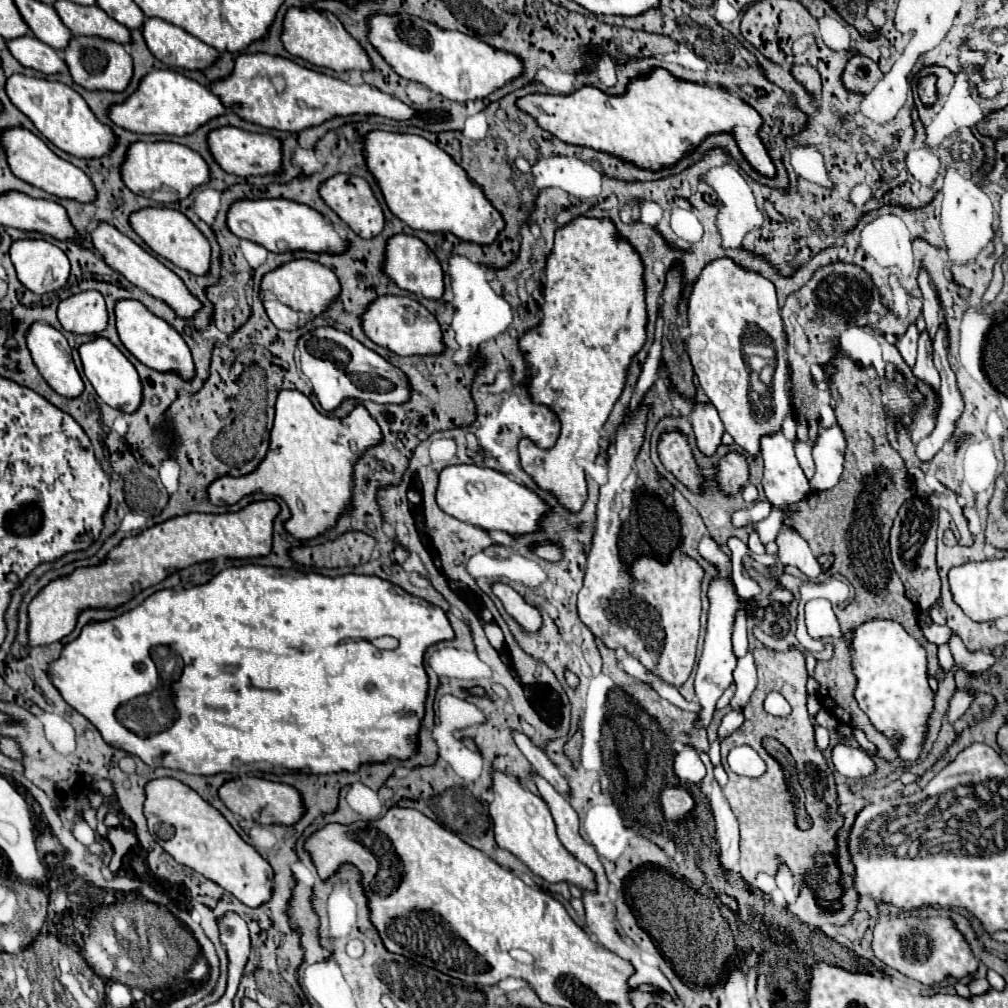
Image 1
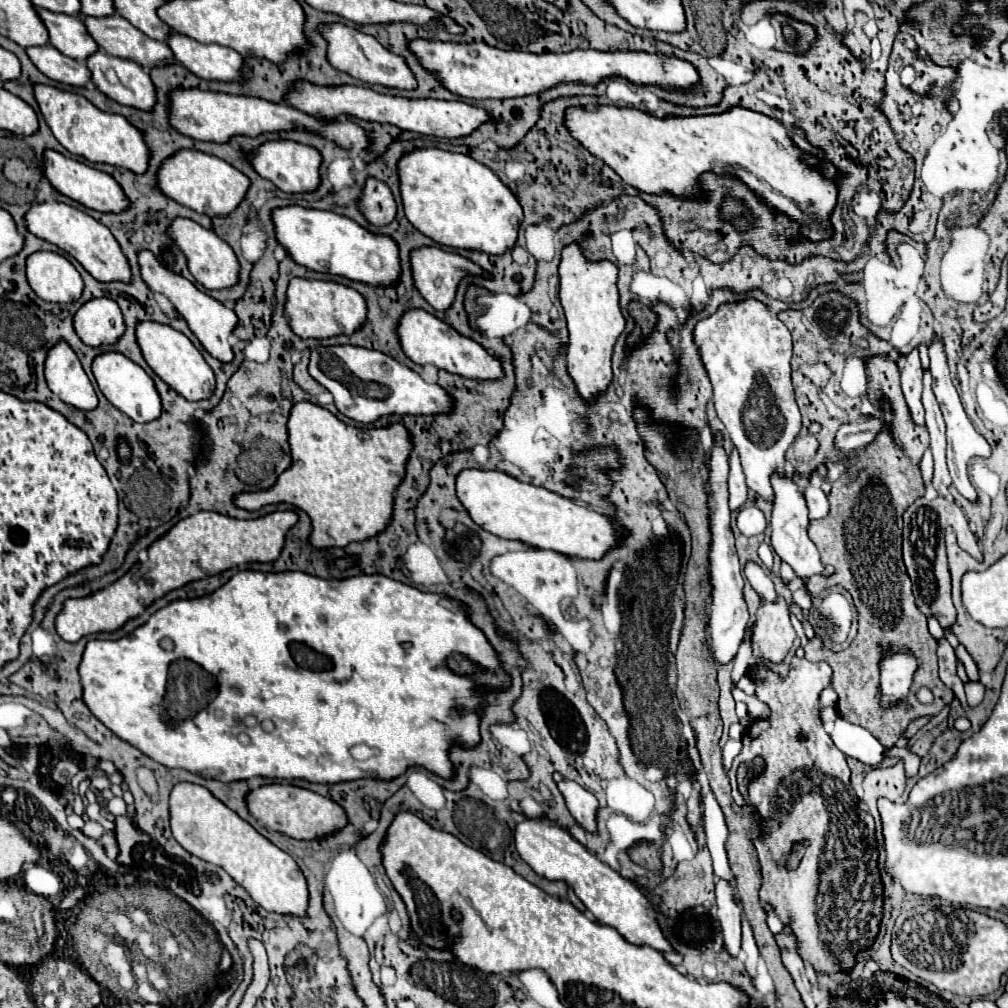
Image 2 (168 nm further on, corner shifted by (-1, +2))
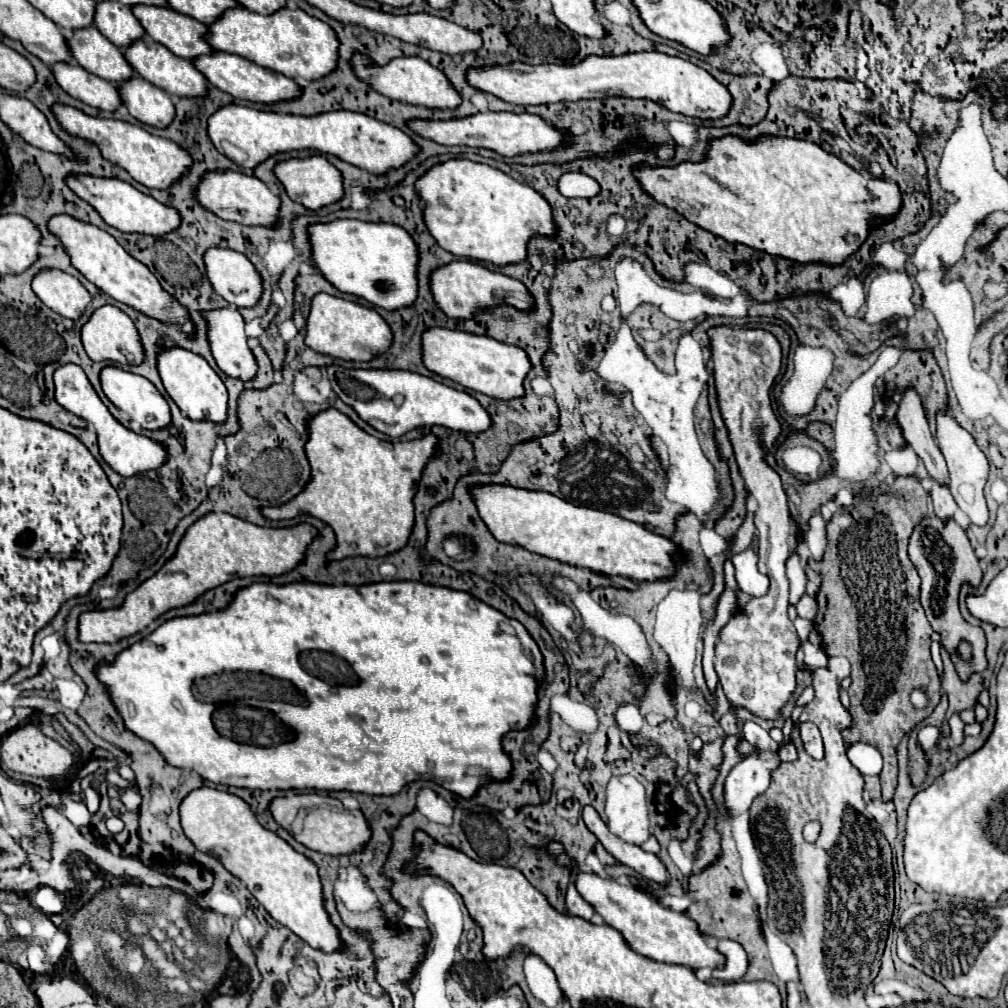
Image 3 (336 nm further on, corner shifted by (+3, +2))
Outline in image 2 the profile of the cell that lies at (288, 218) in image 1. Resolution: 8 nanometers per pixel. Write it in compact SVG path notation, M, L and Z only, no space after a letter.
M300 206L276 208L272 212L272 220L278 242L298 264L314 272L342 276L372 286L392 286L400 282L400 250L398 244L386 234L372 234L354 220L336 212L306 210Z

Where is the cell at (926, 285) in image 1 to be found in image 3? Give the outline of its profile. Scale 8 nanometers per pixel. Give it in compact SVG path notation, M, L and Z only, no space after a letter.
M946 410L936 412L936 442L948 464L950 492L952 492L956 504L968 514L972 524L984 526L988 522L988 508L986 508L986 500L984 500L984 484L988 478L988 460L986 460L984 452L978 448L972 434L968 430L964 430L956 422L956 418Z

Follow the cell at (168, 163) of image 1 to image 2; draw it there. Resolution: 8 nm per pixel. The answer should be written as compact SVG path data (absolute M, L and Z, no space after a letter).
M180 150L172 158L164 160L164 164L158 172L158 180L160 180L160 190L166 196L170 196L178 204L188 206L188 208L196 210L198 214L206 214L210 218L214 218L214 216L222 218L222 216L228 216L230 212L234 212L238 208L238 204L246 198L246 192L252 184L246 174L242 174L228 162L224 162L216 156L204 154L204 152L196 152L196 150Z

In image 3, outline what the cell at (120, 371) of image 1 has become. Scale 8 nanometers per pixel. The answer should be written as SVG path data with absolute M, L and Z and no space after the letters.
M104 366L100 372L100 384L106 394L106 398L120 410L124 410L134 422L138 422L146 430L160 430L170 424L170 408L164 396L156 390L156 386L150 380L144 380L144 376L138 376L134 372L126 372L118 366Z

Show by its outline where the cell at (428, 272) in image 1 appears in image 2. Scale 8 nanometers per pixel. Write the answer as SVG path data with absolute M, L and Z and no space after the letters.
M418 248L412 252L412 276L414 276L414 284L420 290L420 294L424 296L424 300L434 306L436 310L448 310L454 304L456 298L456 290L458 284L464 276L486 276L492 278L486 270L482 270L478 264L474 264L472 260L454 254L454 252L446 252L442 248Z

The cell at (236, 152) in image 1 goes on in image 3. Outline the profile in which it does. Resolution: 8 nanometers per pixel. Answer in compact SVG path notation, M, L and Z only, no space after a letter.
M314 154L314 156L308 156L308 158L280 160L274 166L274 176L280 180L284 192L294 202L300 202L302 206L306 206L310 210L318 210L318 208L322 208L326 204L332 204L332 202L340 200L342 194L344 194L340 172L322 154Z

